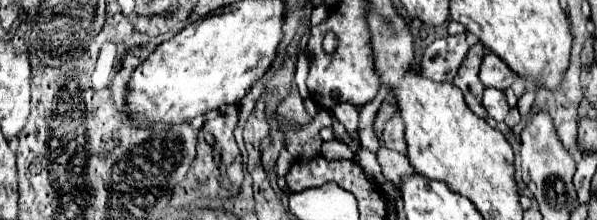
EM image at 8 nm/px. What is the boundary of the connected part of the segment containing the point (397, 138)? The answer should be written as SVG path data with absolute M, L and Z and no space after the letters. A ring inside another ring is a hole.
M395 111L393 119L385 123L383 141L385 141L387 149L395 149L395 151L407 155L407 141L403 137L403 119L399 117L399 111Z

